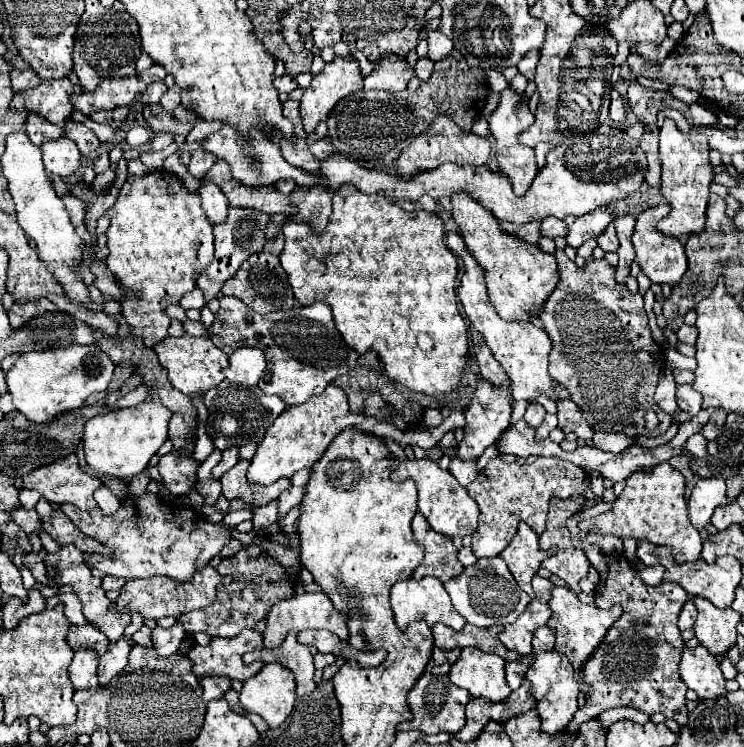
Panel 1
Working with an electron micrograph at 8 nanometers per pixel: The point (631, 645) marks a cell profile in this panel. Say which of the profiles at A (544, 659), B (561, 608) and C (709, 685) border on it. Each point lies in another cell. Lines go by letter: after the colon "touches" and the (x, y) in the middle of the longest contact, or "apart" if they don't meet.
A: touches (571, 720)
B: touches (603, 638)
C: touches (679, 672)

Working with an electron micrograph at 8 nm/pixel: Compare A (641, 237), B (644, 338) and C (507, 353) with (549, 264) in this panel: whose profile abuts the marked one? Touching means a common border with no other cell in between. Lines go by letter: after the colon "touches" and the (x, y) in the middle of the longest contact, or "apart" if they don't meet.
A: apart
B: touches (554, 287)
C: touches (485, 283)

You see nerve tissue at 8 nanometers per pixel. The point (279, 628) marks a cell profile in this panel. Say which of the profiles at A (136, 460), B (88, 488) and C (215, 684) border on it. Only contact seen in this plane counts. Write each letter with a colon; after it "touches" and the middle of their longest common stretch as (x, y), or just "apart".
A: apart
B: apart
C: apart

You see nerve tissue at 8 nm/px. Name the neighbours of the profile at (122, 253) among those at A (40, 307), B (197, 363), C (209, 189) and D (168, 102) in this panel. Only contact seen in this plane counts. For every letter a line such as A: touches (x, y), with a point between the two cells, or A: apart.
A: apart
B: touches (159, 340)
C: touches (204, 211)
D: apart

